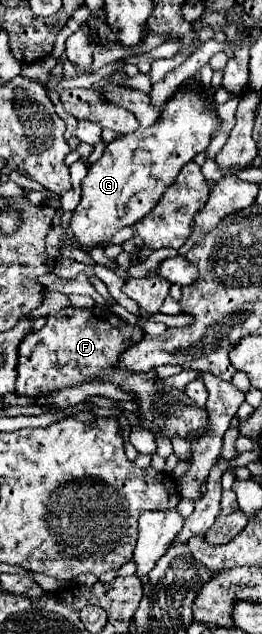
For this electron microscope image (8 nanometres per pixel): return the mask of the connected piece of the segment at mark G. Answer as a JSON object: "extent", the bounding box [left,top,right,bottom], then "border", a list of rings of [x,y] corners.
{"extent":[60,79,218,251],"border":[[[194,79],[164,105],[156,125],[116,137],[106,145],[104,155],[88,167],[88,175],[80,183],[80,203],[60,239],[60,247],[78,245],[82,251],[92,251],[94,247],[106,249],[112,245],[110,241],[116,231],[134,225],[156,207],[164,189],[174,183],[180,169],[208,147],[216,127],[218,117],[214,107],[206,107],[206,97]]]}

